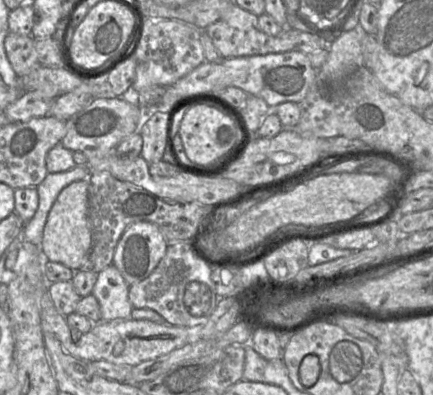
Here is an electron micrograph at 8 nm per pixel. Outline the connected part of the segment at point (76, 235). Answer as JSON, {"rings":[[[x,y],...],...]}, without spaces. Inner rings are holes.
{"rings":[[[87,180],[72,182],[61,190],[49,211],[40,244],[41,253],[49,261],[61,263],[73,271],[82,269],[92,246],[88,190]]]}

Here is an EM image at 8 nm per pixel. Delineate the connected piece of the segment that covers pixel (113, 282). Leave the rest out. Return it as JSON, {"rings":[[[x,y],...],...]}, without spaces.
{"rings":[[[114,264],[97,274],[92,294],[100,304],[102,321],[133,319],[131,314],[134,307],[129,300],[129,287]]]}

